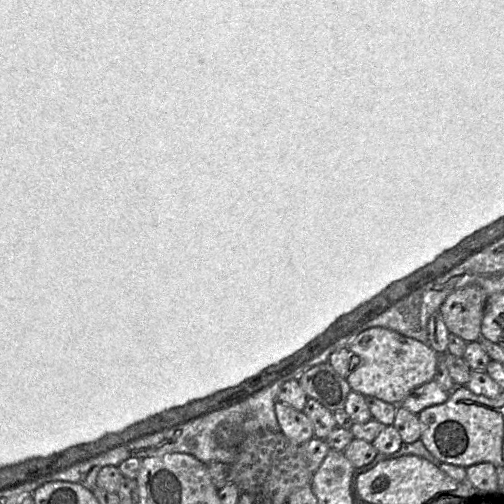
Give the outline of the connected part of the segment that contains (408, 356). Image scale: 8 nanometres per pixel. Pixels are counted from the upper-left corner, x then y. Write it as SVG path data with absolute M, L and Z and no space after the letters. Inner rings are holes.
M386 328L361 332L348 347L352 353L346 378L351 391L400 405L417 387L434 380L438 355L429 345Z

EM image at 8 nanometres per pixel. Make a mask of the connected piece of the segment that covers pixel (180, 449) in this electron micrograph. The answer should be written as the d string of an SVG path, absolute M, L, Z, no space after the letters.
M281 378L269 388L252 395L239 404L127 445L133 446L133 450L128 455L131 455L131 458L143 460L166 454L188 454L206 465L211 463L231 465L249 435L258 430L281 432L274 405L278 391L285 382L286 378Z

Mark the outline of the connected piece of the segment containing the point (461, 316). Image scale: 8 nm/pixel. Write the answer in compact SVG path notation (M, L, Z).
M476 285L466 286L450 294L438 315L448 331L466 343L478 341L487 302L486 292Z

